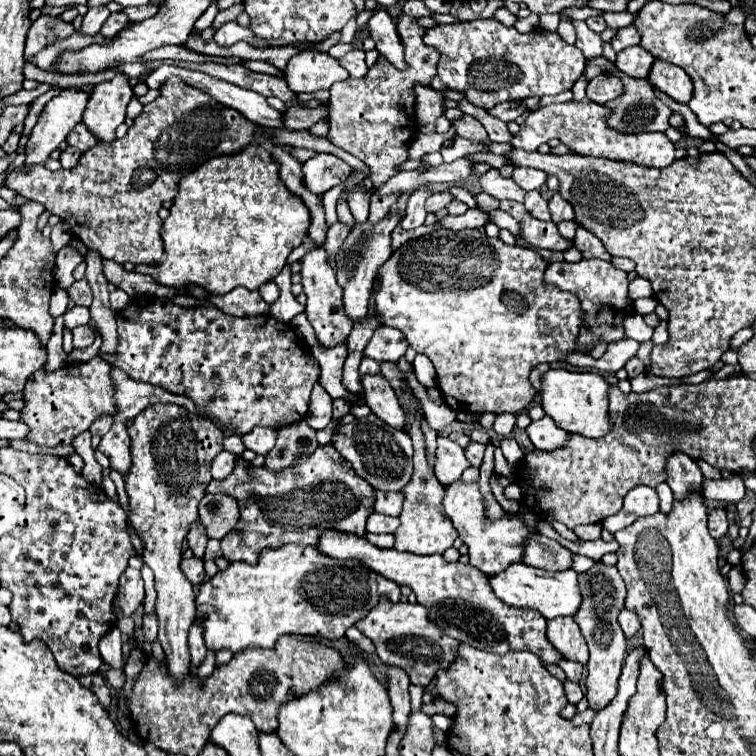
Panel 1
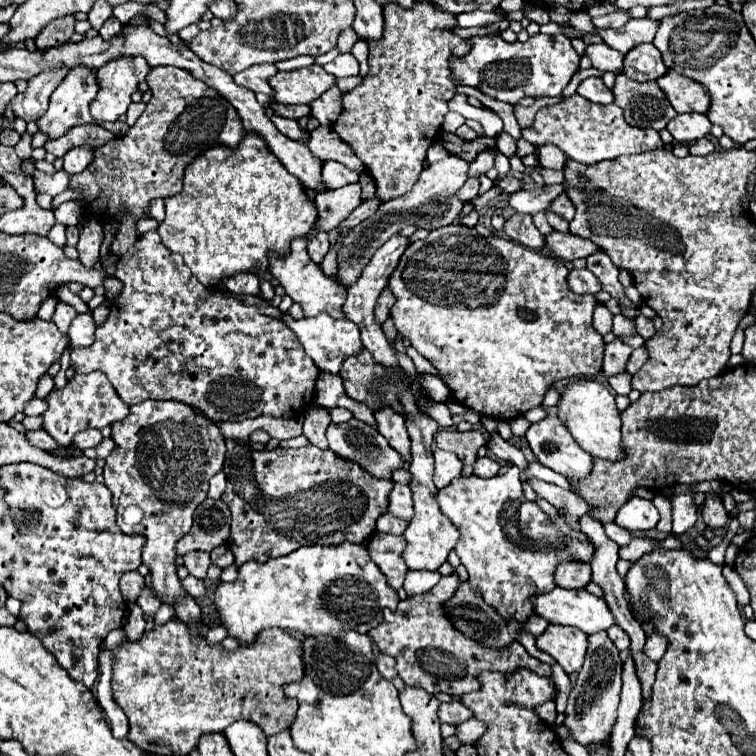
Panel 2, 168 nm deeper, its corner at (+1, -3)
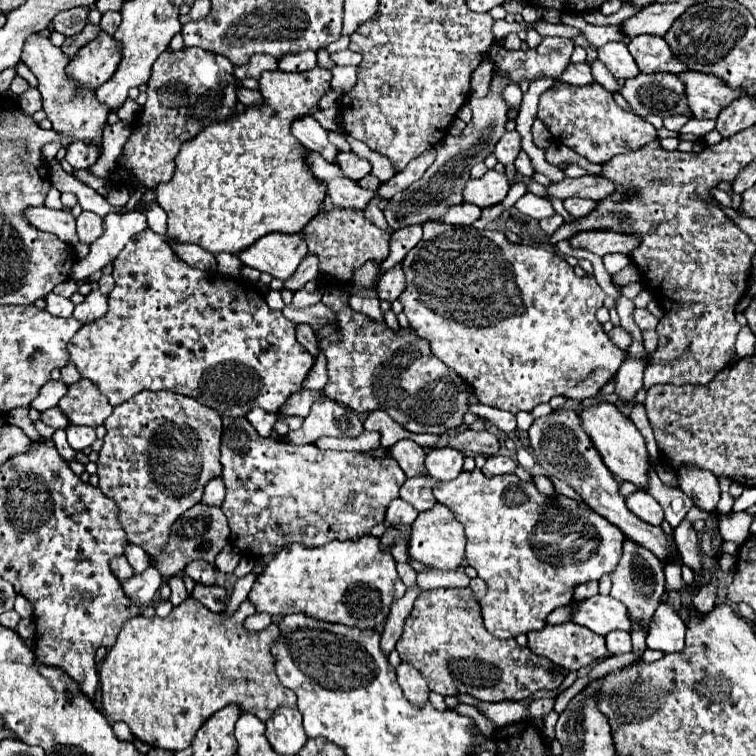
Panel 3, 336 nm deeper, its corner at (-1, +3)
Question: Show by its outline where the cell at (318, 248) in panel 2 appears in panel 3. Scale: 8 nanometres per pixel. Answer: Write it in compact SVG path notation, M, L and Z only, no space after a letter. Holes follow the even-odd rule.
M309 252L309 254L305 256L305 260L301 262L301 266L297 268L297 274L285 282L285 288L289 288L289 290L297 292L297 290L299 290L301 286L305 286L309 280L317 280L317 276L319 276L317 254Z

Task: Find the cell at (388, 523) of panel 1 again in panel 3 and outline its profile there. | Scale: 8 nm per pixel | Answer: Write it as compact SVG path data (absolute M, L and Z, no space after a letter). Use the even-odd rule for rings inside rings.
M401 498L393 500L387 508L387 522L393 524L393 526L399 526L399 524L413 524L415 518L417 518L417 510L413 510L413 506L409 506L407 502L403 502Z

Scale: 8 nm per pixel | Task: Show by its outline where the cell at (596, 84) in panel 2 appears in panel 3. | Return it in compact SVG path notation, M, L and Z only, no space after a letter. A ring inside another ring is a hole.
M573 64L569 66L569 70L565 70L565 74L559 78L571 86L589 86L589 84L595 84L595 78L591 74L591 68L589 64Z

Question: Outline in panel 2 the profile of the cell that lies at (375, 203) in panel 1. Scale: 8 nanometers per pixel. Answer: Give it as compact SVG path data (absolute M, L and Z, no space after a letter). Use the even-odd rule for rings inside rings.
M415 2L411 8L399 4L383 6L383 36L379 40L367 40L369 44L369 76L361 84L343 94L343 112L335 122L335 132L343 142L347 142L353 152L361 158L367 172L375 180L377 196L385 202L403 196L417 182L425 154L429 146L437 140L443 116L449 112L447 102L457 94L459 80L453 78L449 60L451 56L463 56L469 52L469 44L453 34L457 18L451 12L433 8L433 4Z

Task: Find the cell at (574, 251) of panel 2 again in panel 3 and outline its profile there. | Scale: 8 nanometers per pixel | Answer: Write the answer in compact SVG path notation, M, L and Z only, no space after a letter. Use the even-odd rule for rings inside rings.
M577 232L569 238L571 248L583 248L603 258L609 252L623 252L629 254L633 246L637 246L637 238L613 232Z

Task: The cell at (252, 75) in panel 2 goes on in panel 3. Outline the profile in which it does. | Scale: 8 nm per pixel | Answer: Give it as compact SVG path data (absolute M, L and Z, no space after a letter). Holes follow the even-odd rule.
M253 54L253 58L245 66L237 66L233 74L237 80L243 80L243 78L259 80L265 70L277 70L277 60L269 58L267 54Z

